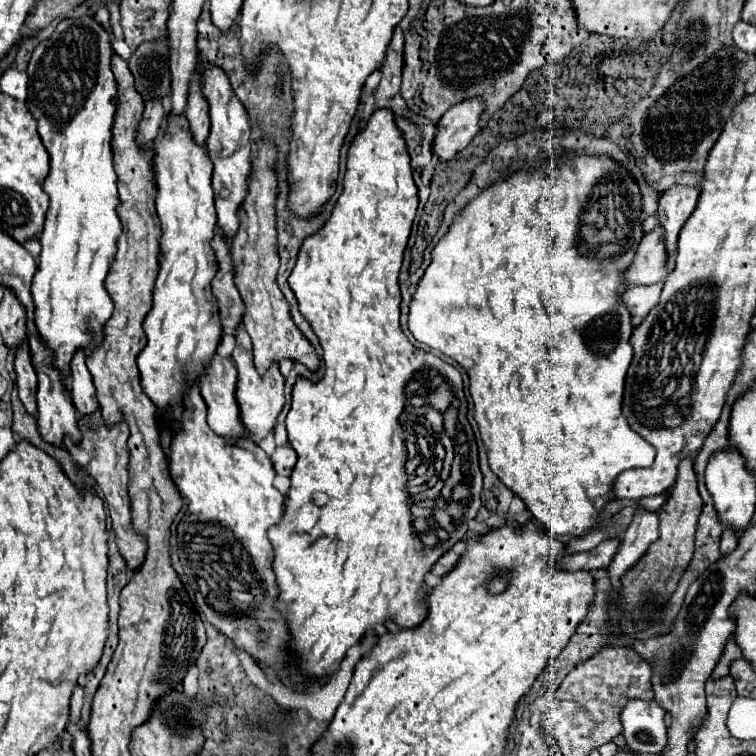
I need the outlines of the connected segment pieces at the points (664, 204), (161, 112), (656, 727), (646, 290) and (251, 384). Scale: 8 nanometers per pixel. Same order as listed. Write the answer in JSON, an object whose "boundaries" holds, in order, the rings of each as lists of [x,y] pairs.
{"boundaries":[[[[673,185],[667,191],[663,191],[659,199],[659,225],[665,227],[665,243],[671,253],[677,249],[679,231],[693,213],[699,193],[701,185]]],[[[161,97],[147,101],[145,103],[145,113],[143,113],[143,123],[139,125],[141,133],[137,133],[137,141],[145,145],[145,141],[153,141],[165,121],[165,109],[161,105]]],[[[629,701],[621,713],[627,745],[637,753],[661,753],[667,747],[667,727],[663,717],[665,709],[655,701]]],[[[631,285],[623,297],[631,315],[645,317],[659,301],[663,285]]],[[[237,325],[237,335],[235,335],[235,351],[233,351],[233,361],[235,367],[239,371],[239,385],[237,385],[237,399],[241,401],[241,417],[245,417],[245,427],[249,427],[249,431],[257,437],[263,439],[269,431],[273,431],[275,427],[275,419],[283,409],[285,397],[283,397],[283,385],[285,379],[279,373],[279,365],[273,363],[265,375],[261,375],[257,371],[257,367],[253,365],[253,347],[251,347],[251,337],[249,333],[245,333],[243,325]]]]}

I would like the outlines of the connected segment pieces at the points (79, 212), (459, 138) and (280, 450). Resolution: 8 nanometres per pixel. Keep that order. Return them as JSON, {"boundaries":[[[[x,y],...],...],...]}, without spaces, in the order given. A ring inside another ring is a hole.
{"boundaries":[[[[63,19],[55,27],[53,35],[41,41],[29,61],[27,75],[27,107],[31,115],[37,119],[39,135],[45,143],[45,149],[51,155],[51,171],[43,183],[43,191],[51,199],[51,207],[45,219],[45,229],[41,233],[41,263],[33,277],[31,293],[35,301],[35,325],[43,341],[55,353],[55,365],[69,377],[69,361],[71,361],[71,399],[79,413],[93,413],[99,409],[95,397],[93,377],[85,365],[85,351],[79,347],[89,347],[89,341],[101,339],[101,325],[113,313],[113,301],[107,293],[105,279],[109,275],[111,263],[117,253],[117,239],[121,235],[121,219],[119,219],[119,191],[117,191],[117,175],[113,167],[113,121],[117,113],[117,81],[111,71],[113,45],[109,31],[97,19]]],[[[471,97],[453,105],[439,121],[439,129],[433,141],[435,153],[447,161],[457,151],[465,149],[467,143],[481,131],[483,113],[485,103],[481,97]]],[[[277,447],[275,453],[271,455],[273,467],[277,475],[291,475],[295,463],[297,463],[297,453],[291,447]]]]}

